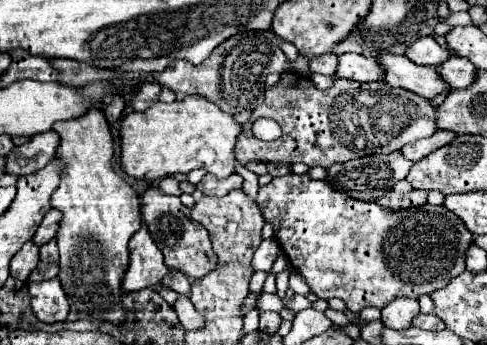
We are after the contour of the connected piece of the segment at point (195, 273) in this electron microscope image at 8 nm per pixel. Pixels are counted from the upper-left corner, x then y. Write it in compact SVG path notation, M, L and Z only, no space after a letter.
M151 186L141 198L141 214L153 242L163 252L165 264L169 268L177 268L187 276L191 276L193 280L199 280L207 276L207 272L215 270L217 256L211 248L207 230L199 222L191 220L191 210L185 208L177 196L169 196L161 192L157 186Z

